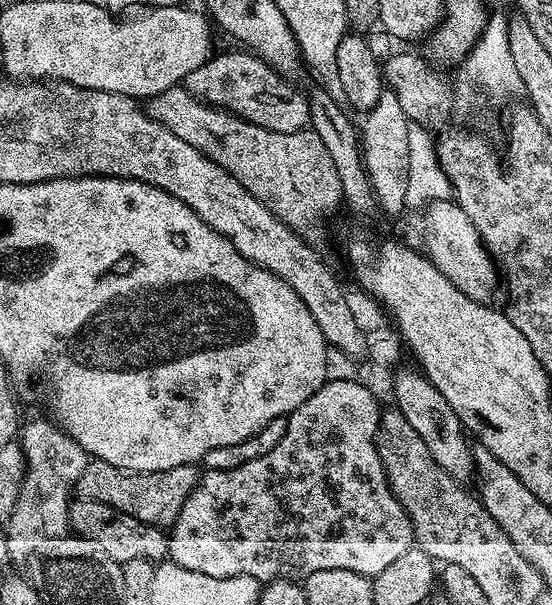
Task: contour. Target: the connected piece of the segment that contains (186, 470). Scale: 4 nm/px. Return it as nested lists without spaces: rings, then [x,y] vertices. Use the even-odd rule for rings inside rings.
[[[89,459],[74,492],[81,500],[103,502],[106,506],[114,506],[114,510],[122,510],[122,514],[130,514],[130,518],[138,518],[138,522],[168,530],[176,521],[178,510],[182,510],[182,502],[190,498],[200,478],[201,473],[194,464],[173,466],[171,470],[157,472],[131,472],[110,466],[110,462]]]

